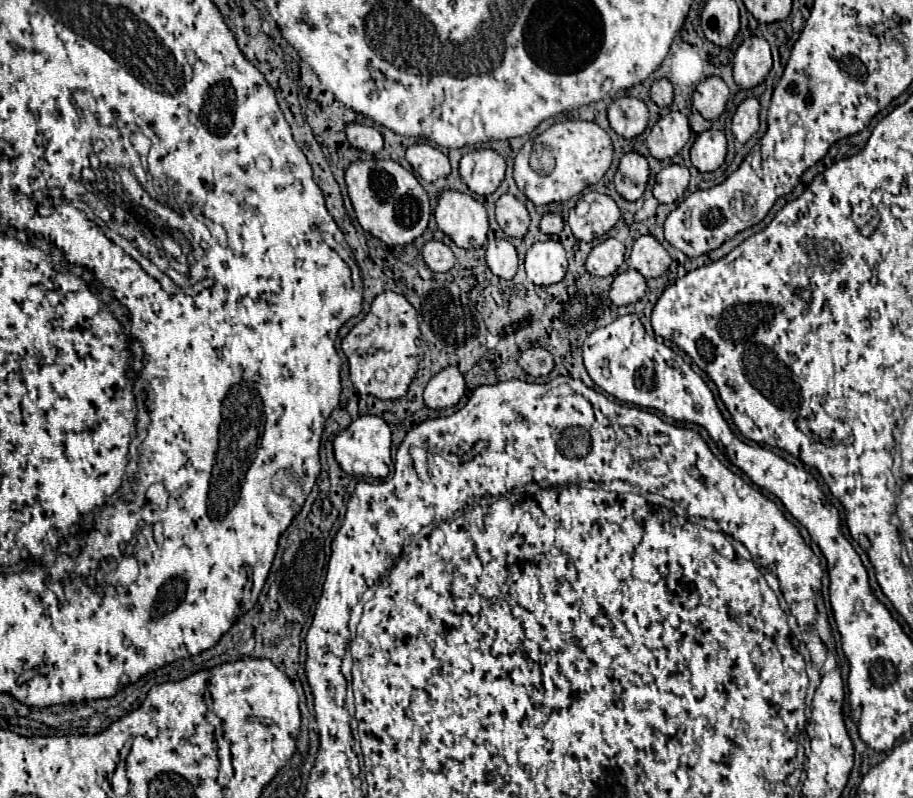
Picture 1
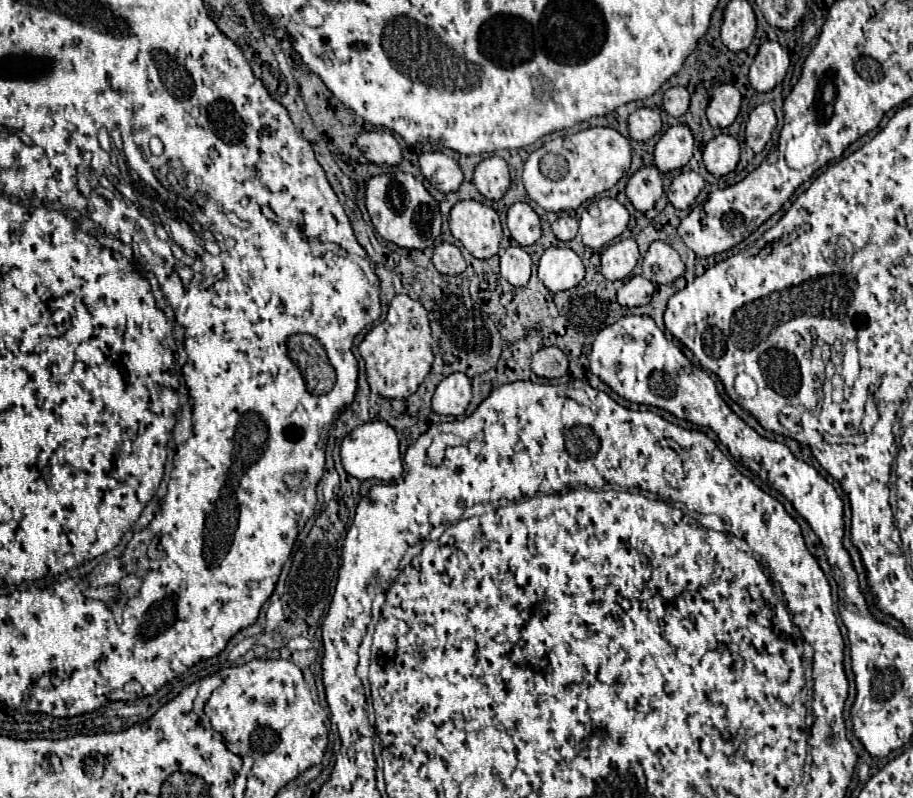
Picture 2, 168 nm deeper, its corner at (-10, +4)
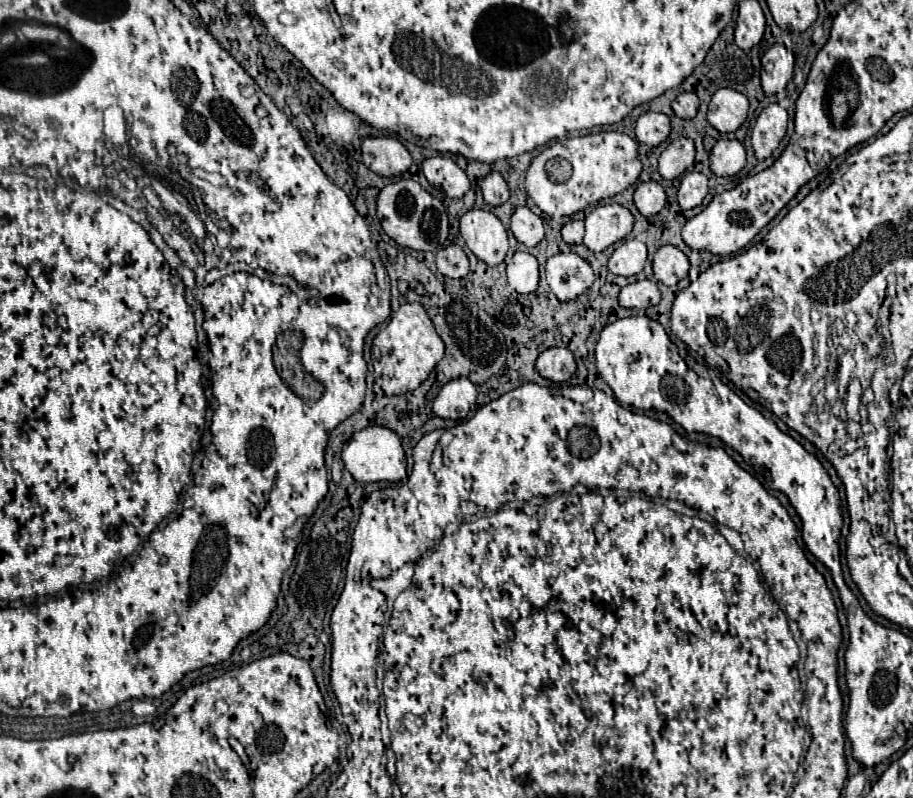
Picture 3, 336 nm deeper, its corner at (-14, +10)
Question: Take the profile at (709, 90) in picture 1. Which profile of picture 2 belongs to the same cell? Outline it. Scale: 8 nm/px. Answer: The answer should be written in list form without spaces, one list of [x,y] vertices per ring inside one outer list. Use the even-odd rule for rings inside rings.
[[[721,84],[713,90],[707,106],[707,118],[713,128],[727,128],[735,122],[741,108],[741,94],[731,84]]]

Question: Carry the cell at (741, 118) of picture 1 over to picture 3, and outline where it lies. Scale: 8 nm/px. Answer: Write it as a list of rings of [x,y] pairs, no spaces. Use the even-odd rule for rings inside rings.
[[[769,104],[757,116],[757,122],[753,126],[751,144],[759,160],[769,158],[777,150],[781,138],[787,132],[787,118],[789,118],[787,110],[783,110],[779,104]]]

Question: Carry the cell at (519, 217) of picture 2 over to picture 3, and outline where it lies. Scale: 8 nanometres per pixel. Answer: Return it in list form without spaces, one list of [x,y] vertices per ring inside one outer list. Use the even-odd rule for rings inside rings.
[[[527,206],[515,208],[511,216],[511,232],[525,246],[537,246],[543,240],[543,222],[537,214],[533,214]]]

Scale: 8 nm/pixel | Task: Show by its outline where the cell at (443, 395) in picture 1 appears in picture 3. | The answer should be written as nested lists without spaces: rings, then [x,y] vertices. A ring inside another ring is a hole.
[[[469,378],[449,380],[433,402],[433,414],[451,420],[463,420],[471,412],[477,400],[475,384]]]

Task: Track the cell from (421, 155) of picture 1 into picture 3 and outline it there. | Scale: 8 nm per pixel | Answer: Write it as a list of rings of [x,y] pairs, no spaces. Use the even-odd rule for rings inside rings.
[[[437,154],[423,162],[423,174],[429,184],[439,186],[449,198],[463,198],[471,188],[471,180],[449,156]]]

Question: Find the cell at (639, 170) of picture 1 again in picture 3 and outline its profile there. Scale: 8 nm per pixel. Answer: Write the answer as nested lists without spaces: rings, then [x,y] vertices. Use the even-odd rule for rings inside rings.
[[[641,182],[635,190],[633,202],[643,216],[655,216],[665,206],[665,190],[659,182]]]

